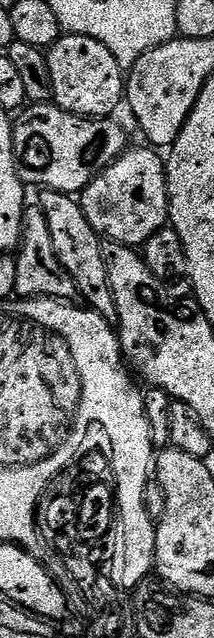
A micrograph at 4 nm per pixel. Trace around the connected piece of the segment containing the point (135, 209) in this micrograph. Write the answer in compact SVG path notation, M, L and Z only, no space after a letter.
M132 146L121 153L112 164L97 173L78 196L86 222L94 226L101 238L135 249L169 223L165 157L151 146L143 147Z

